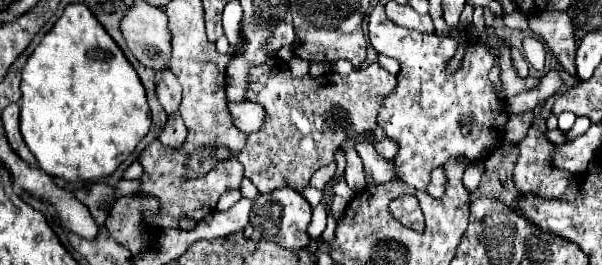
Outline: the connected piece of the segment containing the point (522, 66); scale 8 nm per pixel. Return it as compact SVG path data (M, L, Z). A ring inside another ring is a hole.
M512 48L512 64L514 64L520 78L528 78L528 62L516 48Z

